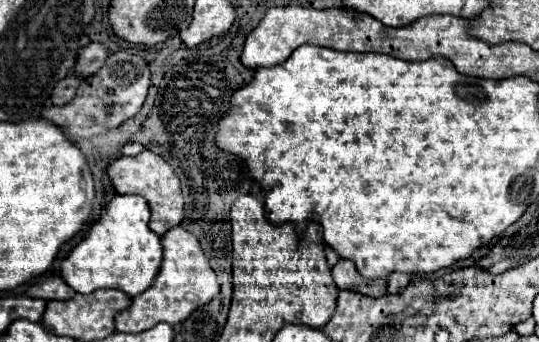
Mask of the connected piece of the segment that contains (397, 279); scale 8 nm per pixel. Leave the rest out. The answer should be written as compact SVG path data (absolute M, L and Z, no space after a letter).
M391 273L387 277L387 291L389 293L399 293L399 291L403 291L403 287L407 283L409 283L409 275L405 275L405 273Z

